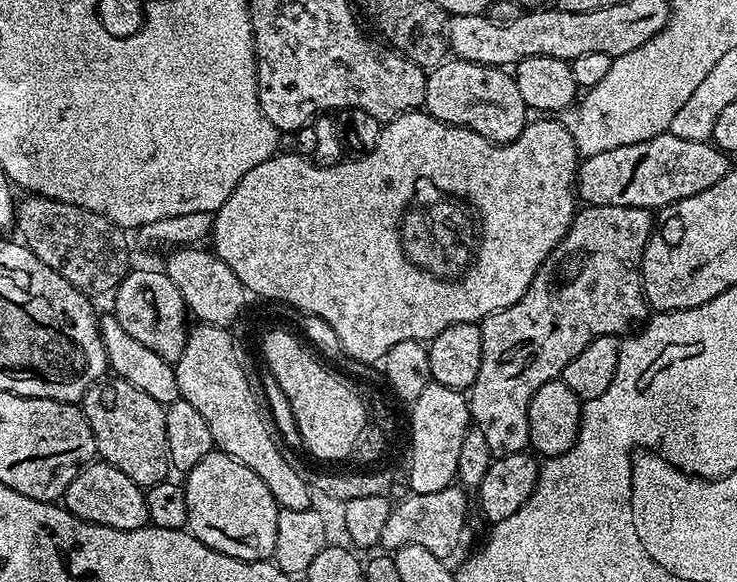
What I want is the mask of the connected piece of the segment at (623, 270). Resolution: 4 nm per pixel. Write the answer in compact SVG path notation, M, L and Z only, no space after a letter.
M581 207L558 246L550 250L544 265L534 274L528 293L517 304L506 306L479 321L482 366L478 366L478 378L474 378L468 396L468 415L474 427L482 430L493 457L518 454L529 447L528 411L530 398L534 398L538 386L546 386L546 382L557 379L566 362L578 358L594 338L623 337L649 319L650 309L640 285L640 259L644 257L644 247L653 227L653 213L646 208Z

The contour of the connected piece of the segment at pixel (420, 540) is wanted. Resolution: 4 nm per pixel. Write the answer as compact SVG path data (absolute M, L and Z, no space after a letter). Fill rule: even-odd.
M449 486L434 494L408 494L401 504L393 507L390 518L386 518L379 547L395 550L402 546L423 546L430 550L430 554L448 558L464 536L464 519L468 516L467 495L469 493L460 486Z

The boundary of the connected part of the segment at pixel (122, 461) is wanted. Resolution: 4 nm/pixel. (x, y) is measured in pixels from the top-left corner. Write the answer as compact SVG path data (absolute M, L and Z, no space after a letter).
M119 378L101 379L92 384L84 392L82 407L86 422L90 422L90 430L94 434L96 456L105 464L113 464L126 478L130 478L139 488L153 488L158 482L169 479L168 447L166 446L166 414L165 405L154 402L150 394L142 394L142 390L130 386L130 382Z

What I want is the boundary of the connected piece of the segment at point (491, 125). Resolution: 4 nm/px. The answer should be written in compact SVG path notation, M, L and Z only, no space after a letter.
M446 58L427 73L423 111L447 124L474 130L474 134L482 134L495 144L508 144L518 138L530 120L530 110L522 102L511 71L459 58Z

